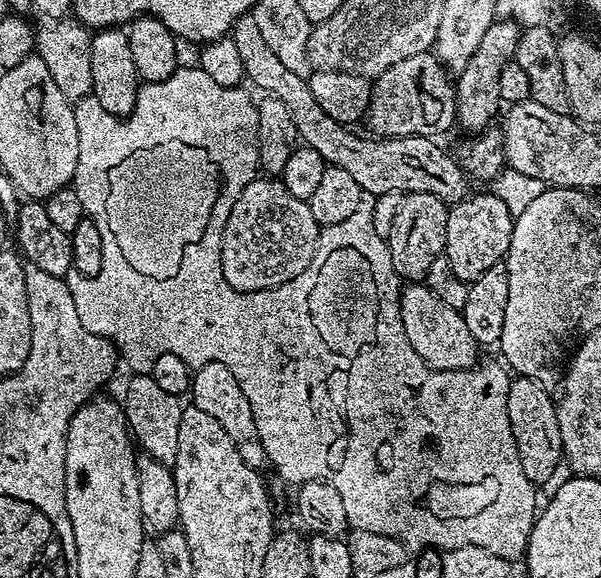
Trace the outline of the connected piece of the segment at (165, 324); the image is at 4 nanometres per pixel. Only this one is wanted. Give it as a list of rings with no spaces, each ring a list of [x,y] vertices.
[[[181,66],[171,74],[171,78],[167,78],[163,82],[142,83],[137,90],[135,110],[131,110],[131,114],[124,118],[107,114],[107,110],[103,110],[103,106],[99,106],[99,102],[94,96],[88,96],[73,104],[73,123],[77,125],[79,130],[79,162],[73,165],[71,186],[75,190],[75,194],[79,194],[79,202],[83,206],[85,216],[93,220],[95,226],[99,226],[99,235],[103,238],[103,270],[99,270],[99,274],[92,278],[73,278],[68,281],[71,298],[75,302],[75,314],[79,314],[79,322],[83,322],[83,330],[87,330],[91,334],[99,334],[110,340],[113,347],[117,349],[120,359],[124,363],[125,360],[129,363],[130,369],[128,371],[133,374],[152,373],[153,363],[155,358],[159,358],[159,354],[175,354],[175,358],[183,358],[183,362],[187,362],[190,369],[193,370],[202,368],[207,362],[223,362],[223,366],[227,366],[227,370],[231,370],[231,374],[235,374],[235,378],[239,382],[239,390],[243,390],[243,398],[247,398],[247,402],[251,406],[251,414],[255,418],[255,430],[259,430],[259,442],[263,442],[265,459],[271,468],[273,464],[274,470],[287,483],[293,484],[292,486],[300,486],[306,482],[329,484],[335,490],[335,494],[339,494],[339,498],[343,498],[343,510],[347,510],[347,522],[350,529],[358,532],[385,534],[395,540],[400,540],[409,550],[413,550],[413,548],[417,548],[416,550],[482,548],[503,560],[520,561],[524,557],[525,548],[529,545],[529,535],[533,529],[533,523],[536,522],[539,515],[539,503],[537,504],[538,489],[529,481],[527,474],[523,474],[523,462],[519,462],[519,450],[515,446],[511,418],[507,418],[510,373],[507,371],[506,365],[501,362],[498,364],[481,362],[472,370],[463,372],[436,372],[434,368],[428,368],[425,365],[423,358],[419,358],[419,354],[415,354],[415,350],[411,350],[411,342],[407,342],[407,334],[403,330],[403,322],[401,321],[399,277],[395,266],[391,266],[391,254],[386,237],[375,234],[375,226],[373,225],[374,197],[368,194],[362,195],[359,207],[355,209],[355,214],[351,214],[351,218],[346,218],[344,222],[338,224],[328,225],[329,243],[317,250],[318,254],[327,254],[325,264],[321,268],[321,278],[319,278],[323,284],[321,288],[325,288],[325,282],[327,282],[325,278],[329,278],[325,274],[325,270],[331,270],[331,286],[337,288],[337,302],[345,302],[345,304],[337,304],[337,310],[341,310],[341,312],[345,310],[345,318],[349,320],[347,326],[355,326],[353,332],[357,332],[357,336],[365,336],[365,344],[361,344],[361,356],[357,360],[357,370],[355,370],[355,378],[353,378],[355,380],[355,388],[353,388],[355,396],[351,398],[353,408],[345,416],[345,424],[343,422],[327,424],[321,420],[321,426],[323,424],[331,426],[331,428],[321,430],[321,428],[317,428],[317,420],[307,418],[303,424],[303,418],[299,418],[299,414],[293,414],[289,410],[283,418],[283,412],[277,412],[273,408],[275,404],[269,404],[269,400],[275,400],[275,398],[267,396],[267,394],[263,396],[263,388],[267,390],[267,386],[263,386],[267,382],[265,380],[267,372],[263,372],[263,374],[257,372],[257,368],[253,364],[241,366],[243,362],[239,360],[239,356],[235,358],[231,354],[237,348],[231,348],[227,342],[221,340],[219,334],[215,334],[217,330],[213,330],[209,326],[213,322],[205,322],[205,306],[209,312],[209,302],[207,302],[209,300],[209,282],[217,282],[215,278],[219,278],[221,235],[224,232],[224,224],[227,222],[231,208],[235,204],[235,200],[239,198],[240,192],[254,180],[259,172],[257,150],[251,139],[251,133],[257,122],[255,100],[254,97],[249,97],[243,89],[244,87],[241,86],[235,88],[215,86],[215,81],[212,78],[207,78],[207,74],[203,74],[200,67],[185,68],[185,66]]]

